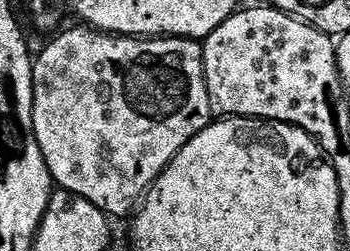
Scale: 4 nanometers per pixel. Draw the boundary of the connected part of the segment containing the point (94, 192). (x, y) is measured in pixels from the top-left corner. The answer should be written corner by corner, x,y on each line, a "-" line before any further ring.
78,26
52,34
34,56
33,133
56,188
85,197
108,216
130,216
181,145
212,122
211,98
203,76
203,44
198,39
112,35

